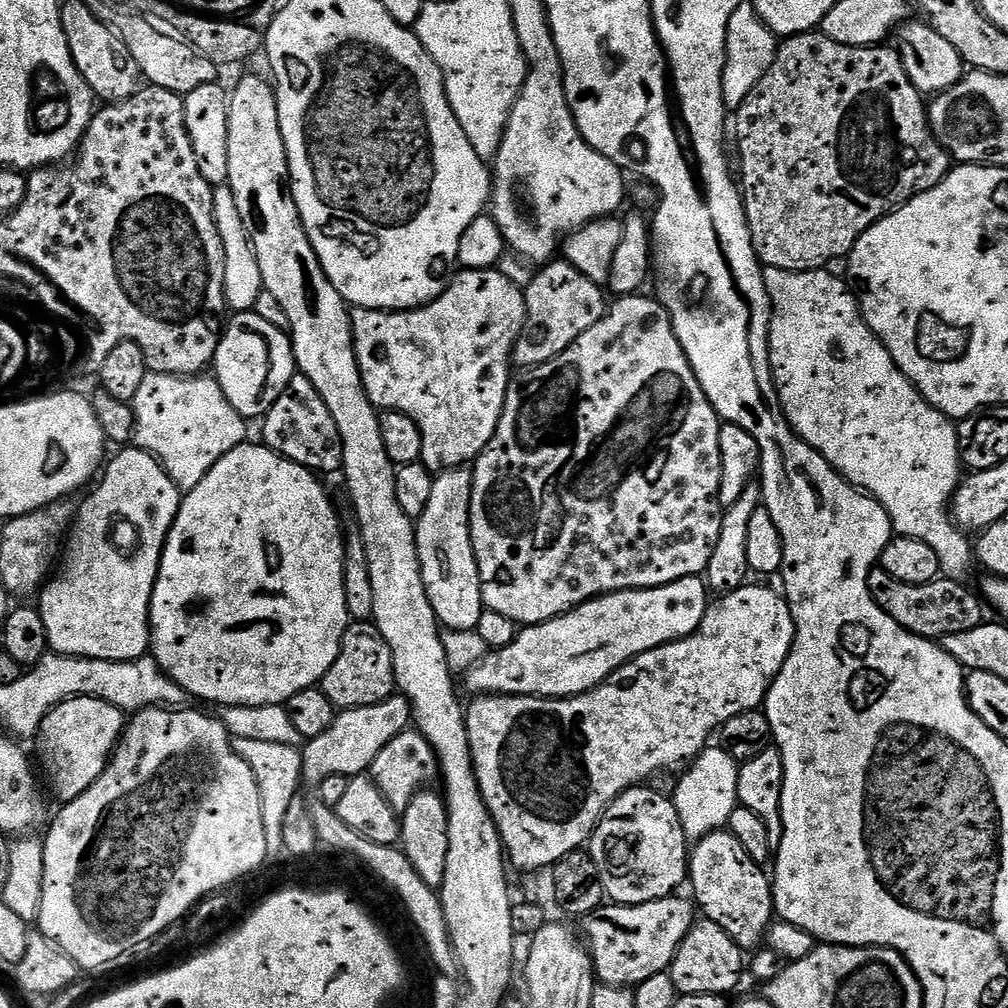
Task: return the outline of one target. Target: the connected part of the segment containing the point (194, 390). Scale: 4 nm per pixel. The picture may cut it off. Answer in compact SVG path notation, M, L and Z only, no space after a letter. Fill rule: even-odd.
M149 372L146 378L142 378L142 387L138 390L138 394L134 394L134 398L130 402L132 405L132 413L136 419L134 432L132 434L132 444L142 449L144 452L150 452L160 465L166 470L166 474L176 483L181 493L188 493L194 490L194 486L198 486L198 482L202 482L202 478L206 478L206 474L210 474L210 470L214 466L214 462L221 460L230 450L234 450L240 444L245 443L248 432L245 417L238 414L238 410L234 410L234 406L230 406L230 402L226 402L226 394L222 394L222 386L218 386L215 375L201 374L198 376L171 376L170 374L162 374L161 372Z

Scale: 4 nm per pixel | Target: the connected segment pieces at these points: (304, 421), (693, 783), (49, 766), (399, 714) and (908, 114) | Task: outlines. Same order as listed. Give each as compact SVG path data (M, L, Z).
M299 374L293 376L286 390L282 390L278 402L274 402L274 406L270 406L268 413L262 417L262 424L263 443L273 448L279 456L298 462L317 474L339 473L343 469L344 455L342 438L338 434L338 422L334 422L326 402L322 402L322 394L314 390L310 378Z
M709 746L687 765L684 777L676 784L674 803L682 830L688 835L689 841L701 840L706 834L727 829L730 814L738 806L738 761L730 758L726 750L719 746Z
M73 696L50 709L34 737L48 784L60 802L80 796L104 772L120 733L126 727L125 713L97 696Z
M394 694L381 703L368 707L343 709L337 713L325 731L318 737L307 741L301 749L301 779L307 786L317 788L328 776L342 775L354 777L363 775L371 769L374 758L386 743L390 742L411 723L411 708L408 700Z
M819 30L789 36L777 47L776 57L770 70L766 70L758 86L750 90L750 94L734 112L736 148L740 151L738 187L742 193L752 245L756 251L756 257L759 258L764 268L777 268L783 272L814 272L823 269L830 262L830 258L847 256L856 245L856 240L871 224L887 216L893 208L899 208L904 201L938 186L938 182L944 180L950 171L950 157L948 151L936 141L936 137L932 134L930 118L926 113L926 100L925 104L924 100L925 97L910 82L895 47L842 46L842 42L834 42L826 38Z

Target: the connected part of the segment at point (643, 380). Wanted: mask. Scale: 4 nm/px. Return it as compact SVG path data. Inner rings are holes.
M633 294L630 296L621 296L615 301L616 305L609 307L604 316L597 324L590 326L575 340L570 347L562 350L554 358L550 358L546 363L539 364L533 368L521 371L520 377L509 379L508 393L504 399L504 409L500 415L500 421L496 427L494 438L484 447L483 452L476 457L474 467L472 468L472 493L470 494L470 530L472 531L472 545L474 554L478 562L478 574L480 575L480 589L484 599L484 607L494 610L498 614L506 614L518 626L527 626L529 624L541 624L547 620L553 620L556 616L569 612L571 608L576 608L580 604L586 603L597 596L607 596L609 592L628 592L631 588L657 588L673 584L675 580L690 578L691 576L700 576L710 562L710 554L714 554L714 546L718 542L718 534L722 530L722 509L718 499L720 494L721 478L721 458L720 447L718 446L718 434L720 433L721 418L714 410L714 406L706 398L678 338L674 334L674 326L668 317L668 311L661 306L660 301L651 295Z

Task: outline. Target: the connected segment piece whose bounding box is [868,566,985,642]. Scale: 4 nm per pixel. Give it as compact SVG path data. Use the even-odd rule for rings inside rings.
M876 566L868 575L868 589L874 602L878 602L878 606L882 606L882 610L890 614L894 622L898 622L898 626L914 633L915 636L923 636L925 640L943 641L944 637L950 634L974 630L974 626L978 626L985 619L985 609L981 601L975 595L972 597L964 584L947 578L937 578L922 586L910 586L906 582L890 578L890 574Z

